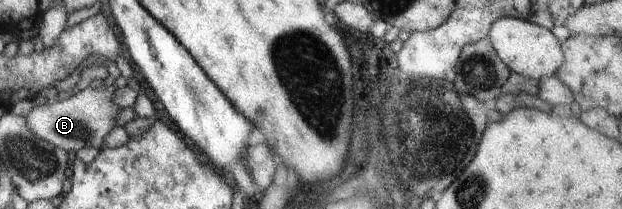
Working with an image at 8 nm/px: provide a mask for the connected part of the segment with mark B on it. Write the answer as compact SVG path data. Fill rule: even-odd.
M115 83L107 85L103 91L88 86L61 102L45 103L33 107L26 115L27 132L37 135L39 139L66 152L76 152L85 147L100 150L109 129L117 126L115 115L119 113L119 107L111 99L115 86Z

